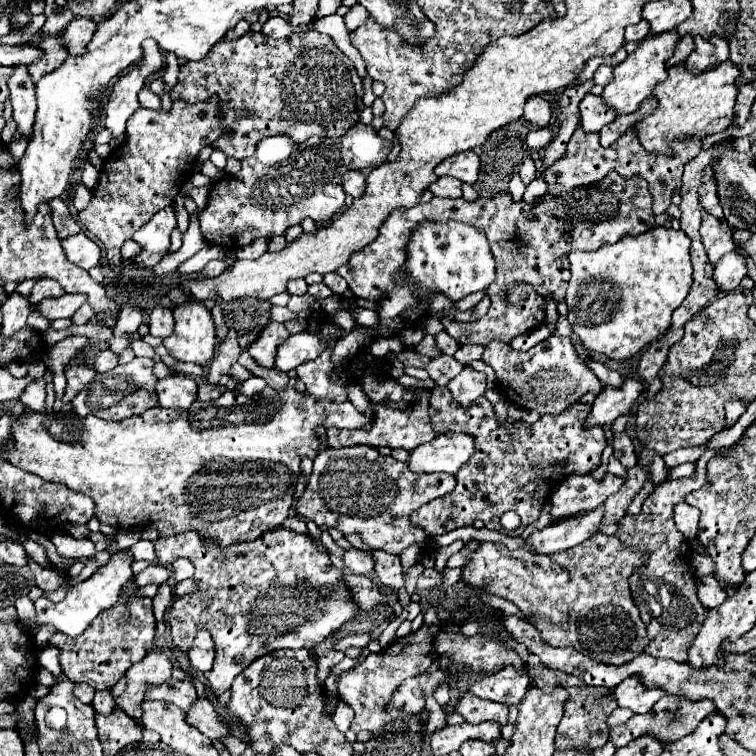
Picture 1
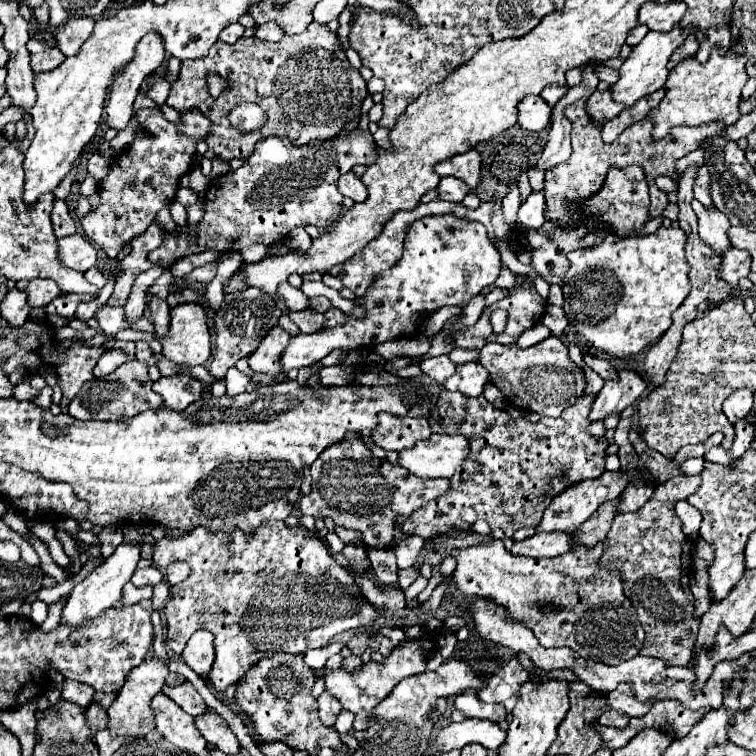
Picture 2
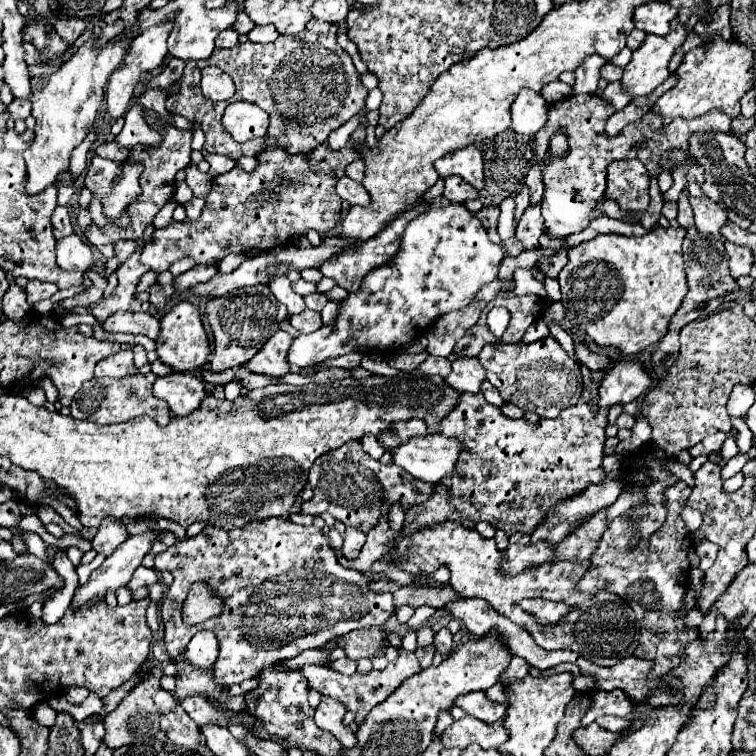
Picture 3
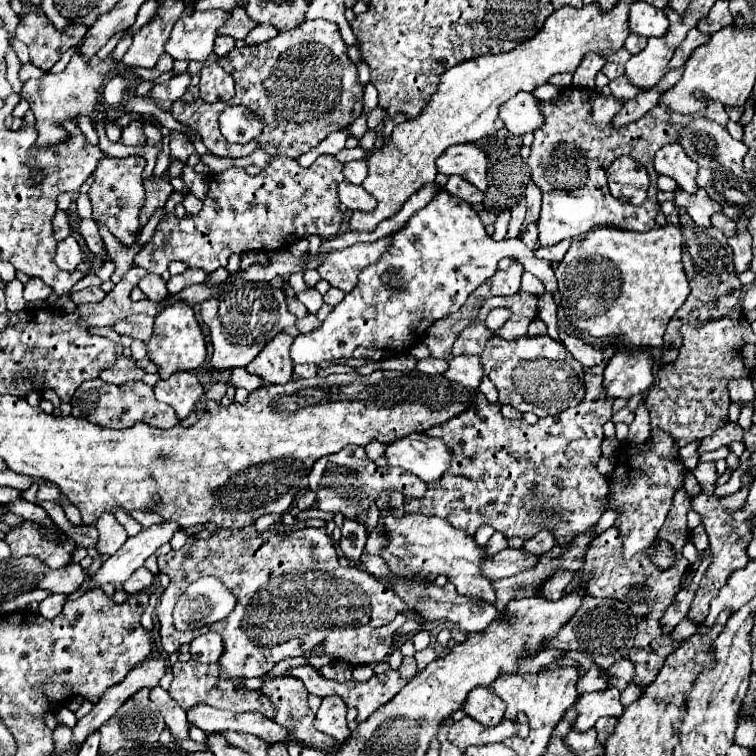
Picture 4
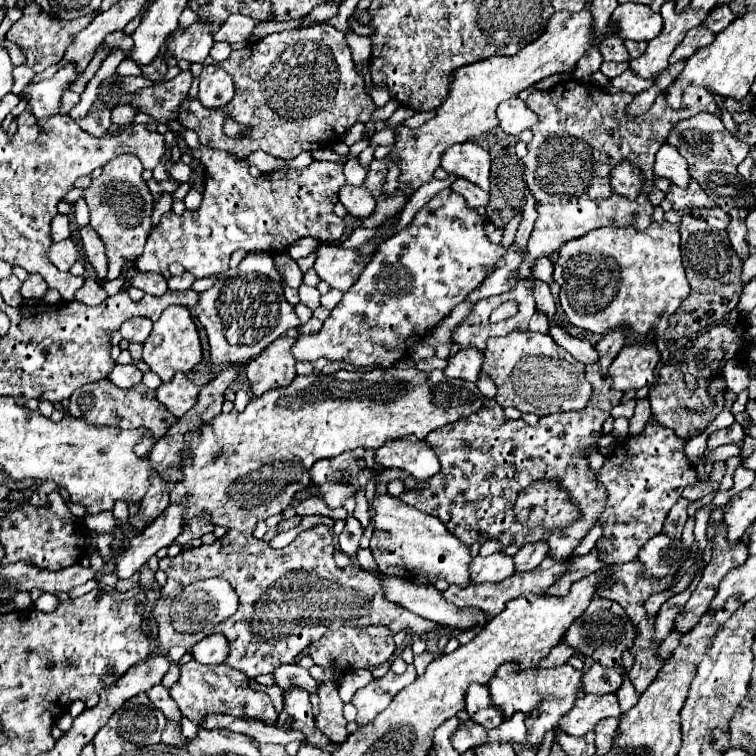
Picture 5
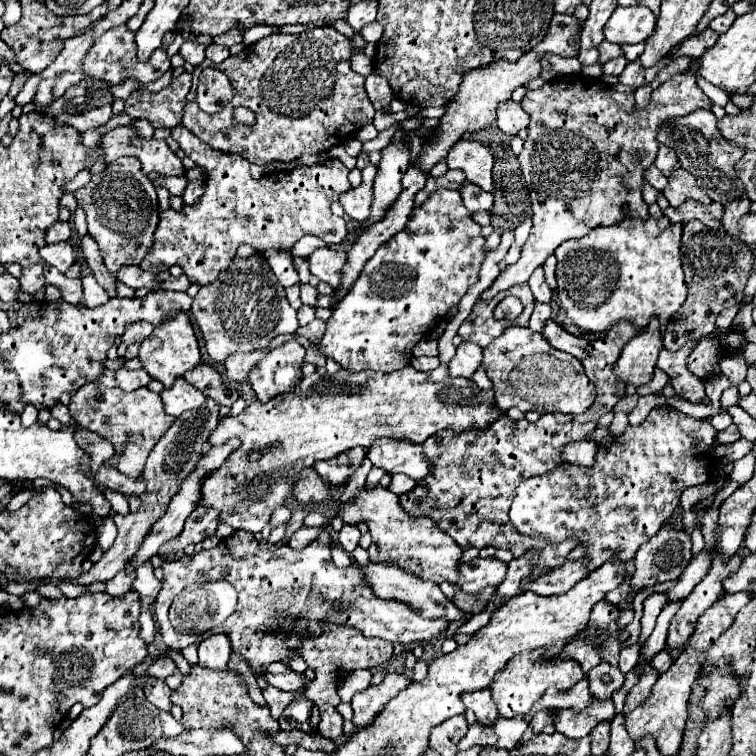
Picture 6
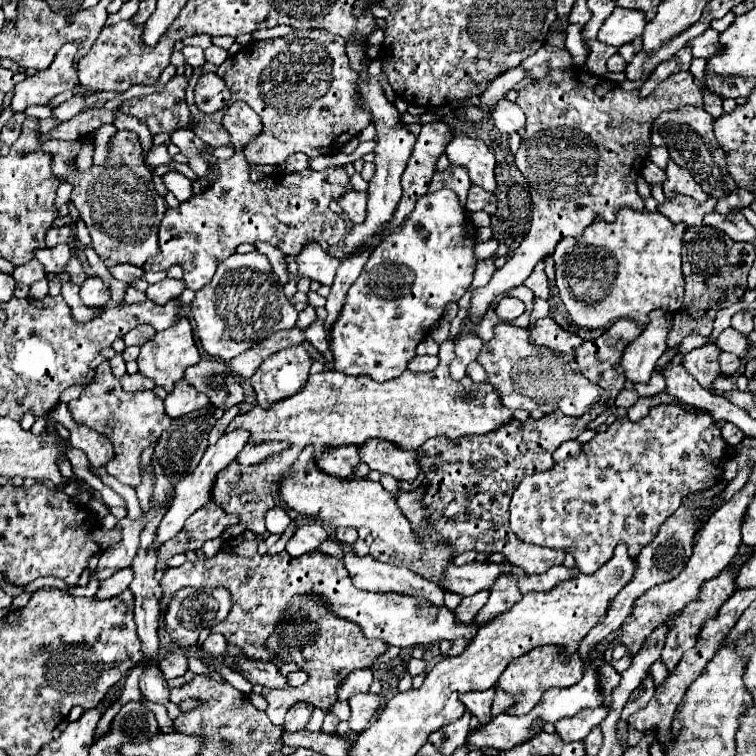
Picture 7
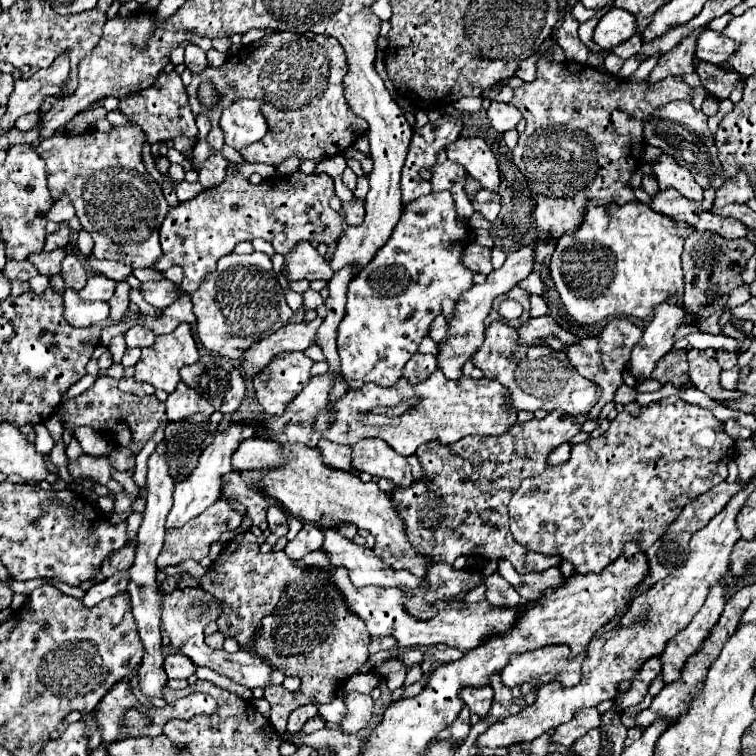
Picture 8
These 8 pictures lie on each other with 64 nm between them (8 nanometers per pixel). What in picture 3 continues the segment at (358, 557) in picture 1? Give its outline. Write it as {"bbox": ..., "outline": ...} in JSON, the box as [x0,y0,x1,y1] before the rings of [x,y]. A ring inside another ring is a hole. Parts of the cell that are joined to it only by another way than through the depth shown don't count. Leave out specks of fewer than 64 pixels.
{"bbox":[342,528,366,560],"outline":[[[346,528],[344,532],[344,544],[342,544],[342,554],[348,558],[348,560],[356,560],[362,546],[366,542],[366,534],[362,530],[356,530],[356,528]]]}

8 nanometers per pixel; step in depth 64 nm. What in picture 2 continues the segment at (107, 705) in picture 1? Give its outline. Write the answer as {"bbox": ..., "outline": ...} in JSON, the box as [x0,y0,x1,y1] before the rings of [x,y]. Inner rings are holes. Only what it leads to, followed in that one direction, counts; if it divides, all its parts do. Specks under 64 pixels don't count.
{"bbox":[86,704,108,742],"outline":[[[92,704],[92,706],[88,708],[86,722],[88,722],[88,726],[90,726],[90,736],[88,736],[88,740],[92,742],[92,740],[96,740],[96,732],[100,732],[100,730],[106,728],[108,714],[106,714],[106,710],[102,710],[98,704]]]}

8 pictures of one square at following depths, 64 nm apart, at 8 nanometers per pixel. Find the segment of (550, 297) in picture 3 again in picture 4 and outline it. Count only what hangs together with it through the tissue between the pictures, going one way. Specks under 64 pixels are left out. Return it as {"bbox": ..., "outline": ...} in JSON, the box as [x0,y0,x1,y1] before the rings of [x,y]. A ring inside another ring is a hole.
{"bbox":[290,190,558,364],"outline":[[[440,190],[422,210],[418,210],[410,218],[410,222],[400,232],[392,236],[392,242],[388,250],[380,256],[380,260],[364,268],[364,272],[358,276],[356,288],[344,296],[344,300],[322,322],[322,326],[294,338],[290,356],[296,364],[318,364],[322,360],[338,358],[364,358],[380,362],[398,354],[406,354],[414,348],[414,344],[420,342],[420,338],[426,336],[426,330],[436,320],[456,312],[466,302],[470,292],[474,292],[484,280],[494,276],[498,262],[506,256],[516,258],[525,271],[534,274],[544,284],[546,291],[552,294],[558,291],[553,268],[547,260],[534,257],[533,250],[522,244],[518,238],[494,242],[486,234],[478,214],[466,200]]]}

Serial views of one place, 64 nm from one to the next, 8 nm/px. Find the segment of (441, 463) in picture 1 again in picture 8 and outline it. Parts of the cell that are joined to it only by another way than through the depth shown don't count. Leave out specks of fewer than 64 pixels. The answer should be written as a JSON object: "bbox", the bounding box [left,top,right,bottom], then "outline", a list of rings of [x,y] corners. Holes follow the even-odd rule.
{"bbox":[352,438,412,488],"outline":[[[366,438],[352,446],[352,468],[358,474],[366,472],[374,478],[386,478],[396,488],[412,484],[408,460],[380,438]]]}

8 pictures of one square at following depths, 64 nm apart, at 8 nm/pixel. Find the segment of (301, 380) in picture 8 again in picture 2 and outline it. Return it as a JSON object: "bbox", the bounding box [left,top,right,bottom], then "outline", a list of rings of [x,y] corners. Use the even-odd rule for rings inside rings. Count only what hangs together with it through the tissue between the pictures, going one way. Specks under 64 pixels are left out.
{"bbox":[248,326,290,374],"outline":[[[276,326],[266,338],[264,344],[248,358],[248,364],[254,372],[266,372],[266,374],[280,374],[282,372],[282,352],[288,346],[290,334],[284,332],[280,326]]]}

